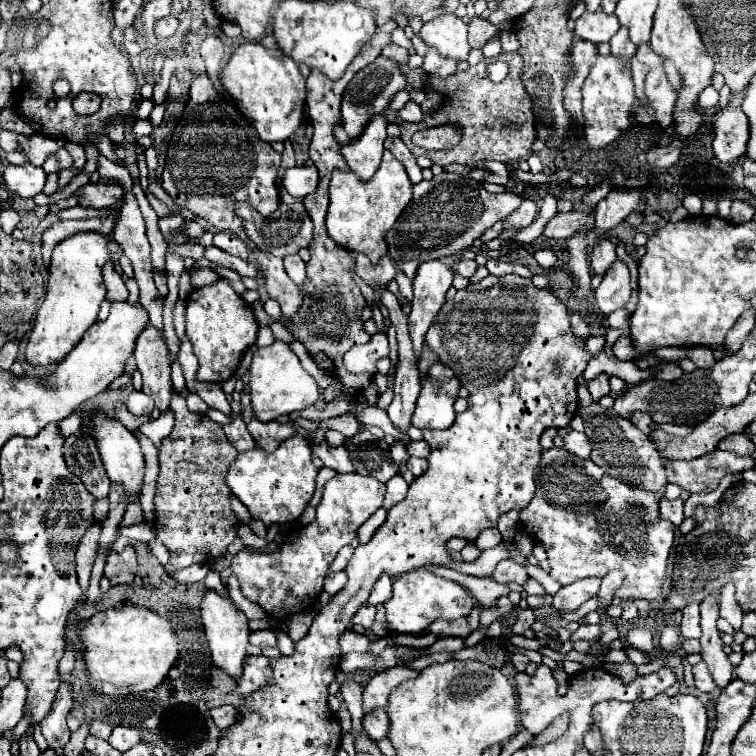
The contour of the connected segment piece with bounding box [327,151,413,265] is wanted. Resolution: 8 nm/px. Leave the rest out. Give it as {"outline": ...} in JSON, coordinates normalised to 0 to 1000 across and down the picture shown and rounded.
{"outline":[[[512,200],[507,202],[507,213],[499,229],[485,242],[478,242],[467,229],[454,229],[443,224],[435,247],[438,263],[433,279],[435,313],[454,329],[462,329],[464,335],[483,335],[496,351],[512,335],[509,311],[544,266],[544,255],[546,245],[536,229],[536,221]]]}

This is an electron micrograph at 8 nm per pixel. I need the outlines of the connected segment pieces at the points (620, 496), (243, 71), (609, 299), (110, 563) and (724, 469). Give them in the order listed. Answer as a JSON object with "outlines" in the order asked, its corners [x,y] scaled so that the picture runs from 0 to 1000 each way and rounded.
{"outlines":[[[[729,591],[729,594],[718,594],[716,597],[716,615],[710,615],[708,657],[702,660],[702,665],[694,673],[689,673],[689,679],[687,679],[687,700],[692,705],[697,705],[697,708],[700,708],[700,702],[710,702],[710,716],[721,724],[724,739],[729,745],[729,763],[737,766],[742,774],[753,774],[753,771],[774,766],[774,763],[800,763],[806,755],[821,753],[827,758],[827,766],[824,766],[824,774],[819,776],[819,784],[816,784],[819,792],[874,795],[877,792],[877,774],[880,774],[882,737],[885,737],[885,729],[890,724],[890,708],[893,708],[893,694],[888,689],[882,689],[882,687],[874,687],[874,681],[872,681],[874,660],[877,660],[877,652],[853,652],[851,647],[843,647],[837,642],[827,642],[824,636],[819,636],[813,631],[806,631],[806,626],[800,626],[795,618],[790,618],[782,607],[758,604],[758,599],[753,599],[747,591]]],[[[345,57],[316,60],[292,94],[292,110],[348,187],[380,187],[398,165],[403,104],[393,86],[366,65],[351,65]]],[[[816,343],[800,361],[795,377],[787,382],[787,396],[790,396],[792,409],[800,417],[806,417],[813,409],[824,409],[827,401],[832,398],[832,390],[835,390],[832,356],[827,345]]],[[[155,710],[139,745],[139,763],[147,774],[171,774],[181,758],[179,721],[168,710]]],[[[943,597],[917,610],[880,610],[882,636],[911,652],[940,652],[964,626],[996,618],[996,604],[978,604],[964,597]]]]}

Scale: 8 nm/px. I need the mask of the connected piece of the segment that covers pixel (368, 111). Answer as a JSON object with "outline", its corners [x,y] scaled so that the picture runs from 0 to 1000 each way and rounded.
{"outline":[[[507,73],[499,75],[499,81],[493,81],[491,86],[485,86],[483,91],[478,91],[459,112],[456,118],[456,128],[451,134],[451,165],[456,171],[456,176],[467,184],[478,179],[478,171],[483,171],[483,165],[499,152],[499,149],[509,149],[517,131],[522,128],[525,120],[536,118],[538,104],[528,89],[525,81],[512,78]]]}

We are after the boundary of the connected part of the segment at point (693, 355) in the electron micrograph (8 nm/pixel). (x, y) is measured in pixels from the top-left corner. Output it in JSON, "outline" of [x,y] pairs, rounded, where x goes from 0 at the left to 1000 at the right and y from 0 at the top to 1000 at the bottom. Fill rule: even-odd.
{"outline":[[[911,459],[909,472],[927,488],[938,488],[938,483],[946,480],[946,472],[943,472],[940,462],[935,462],[935,459]]]}

